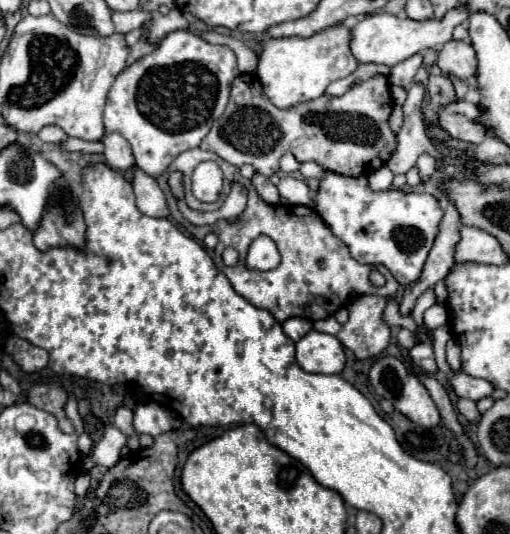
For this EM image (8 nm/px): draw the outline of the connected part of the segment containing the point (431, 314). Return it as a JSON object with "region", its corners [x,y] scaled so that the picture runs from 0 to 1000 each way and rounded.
{"region":[[[861,569],[845,573],[841,581],[833,581],[829,599],[833,599],[833,610],[841,618],[853,618],[853,614],[876,607],[876,581],[873,581],[873,573],[861,573]]]}

